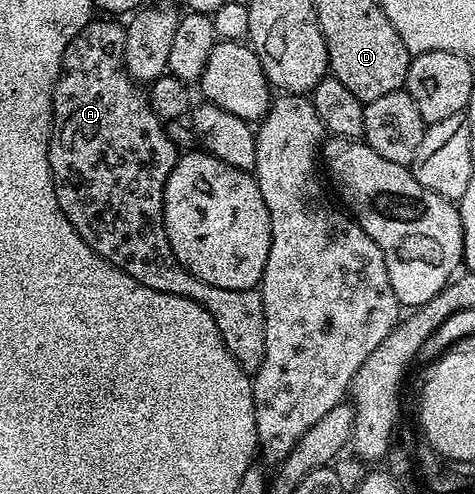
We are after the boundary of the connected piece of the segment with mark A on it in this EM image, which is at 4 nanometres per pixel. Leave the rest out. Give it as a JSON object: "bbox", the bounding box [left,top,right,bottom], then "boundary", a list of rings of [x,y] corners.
{"bbox":[48,20,266,376],"boundary":[[[99,20],[87,22],[82,28],[82,32],[78,32],[78,36],[74,36],[70,40],[70,44],[66,44],[66,52],[60,61],[60,74],[56,78],[55,86],[52,87],[52,133],[48,140],[48,159],[58,204],[62,208],[66,220],[70,220],[70,224],[78,232],[78,236],[82,236],[82,240],[86,240],[86,244],[90,244],[90,248],[94,248],[94,252],[98,252],[98,256],[110,260],[110,264],[114,264],[119,270],[126,272],[126,276],[134,276],[134,280],[138,280],[138,284],[146,284],[146,288],[154,288],[154,292],[166,292],[174,296],[189,298],[202,308],[206,308],[206,312],[210,312],[214,324],[218,324],[218,332],[222,332],[222,340],[226,344],[230,356],[234,356],[234,360],[238,360],[240,367],[251,376],[256,373],[258,368],[262,368],[262,356],[266,356],[266,320],[260,291],[256,288],[251,290],[214,288],[214,284],[206,284],[202,280],[198,280],[198,276],[191,274],[174,256],[174,248],[170,248],[170,240],[166,236],[164,227],[164,189],[166,180],[176,163],[178,149],[174,140],[170,140],[170,136],[165,130],[165,123],[151,108],[145,87],[133,80],[128,71],[124,69],[124,45],[126,44],[124,26],[116,23],[119,22],[116,20],[104,21],[108,22],[99,22]]]}

